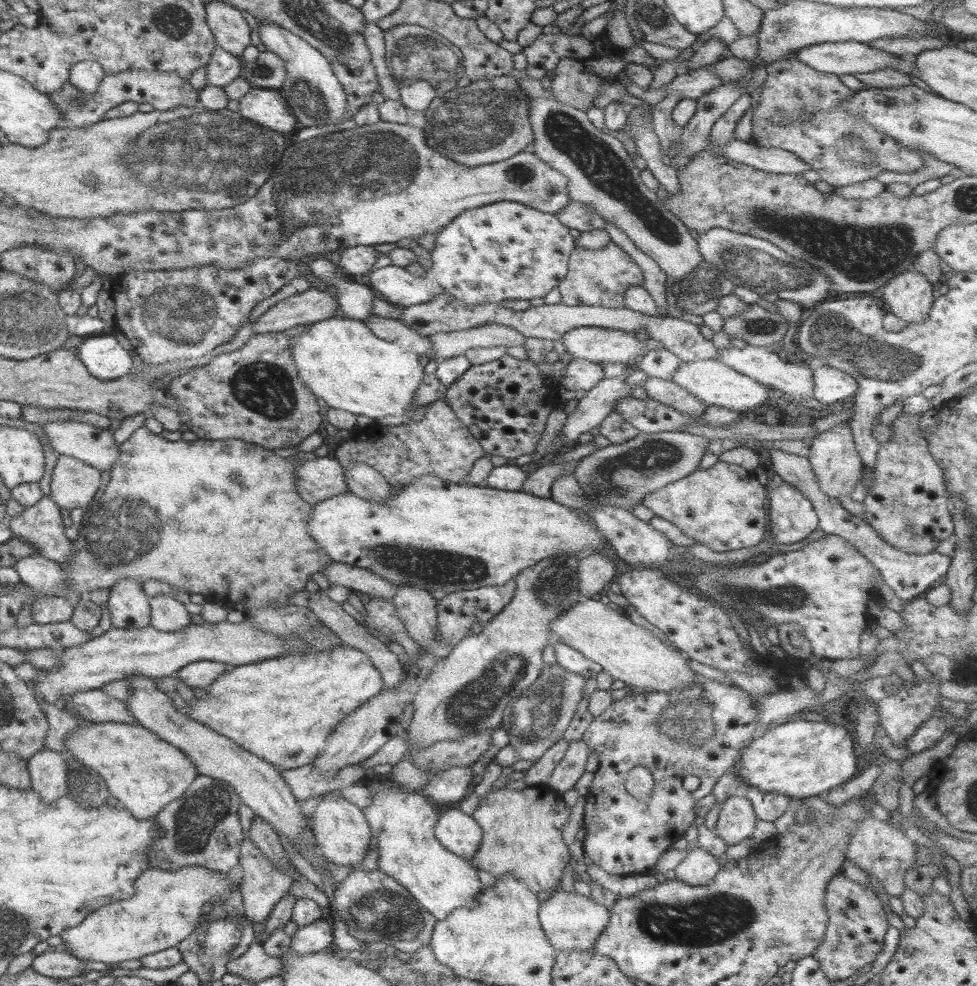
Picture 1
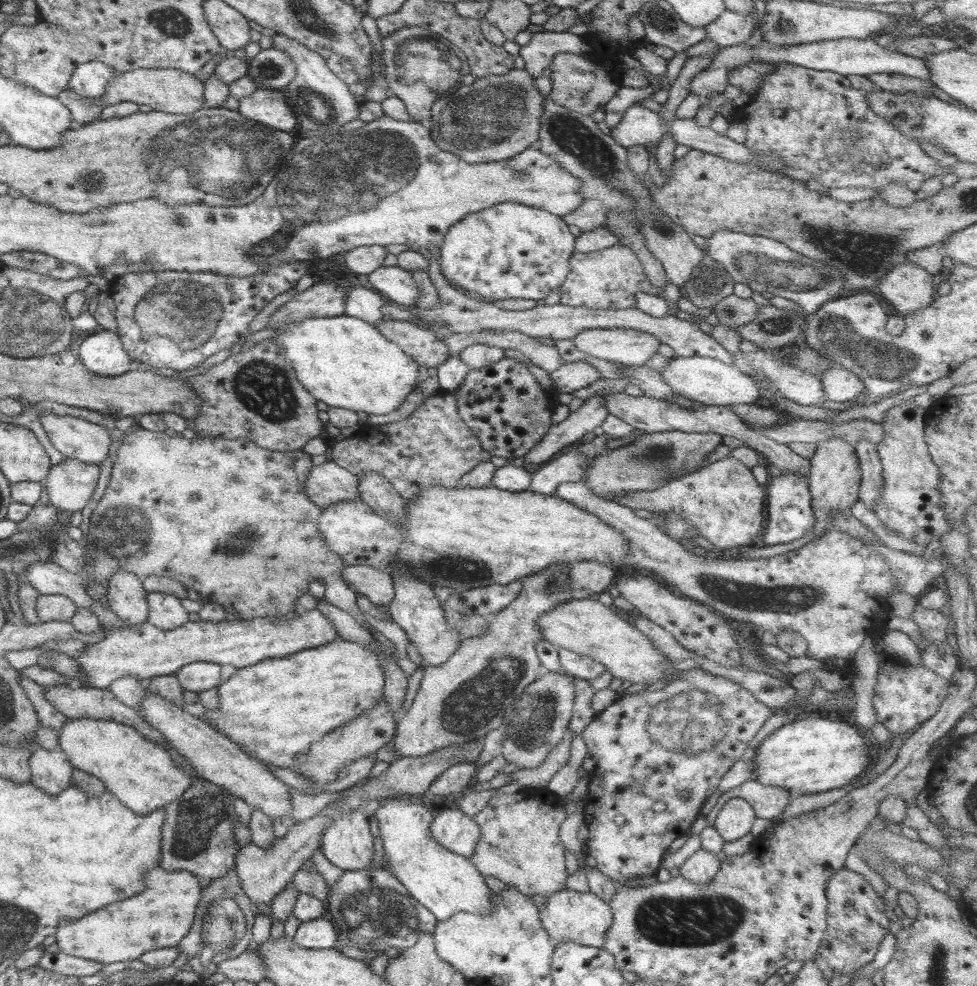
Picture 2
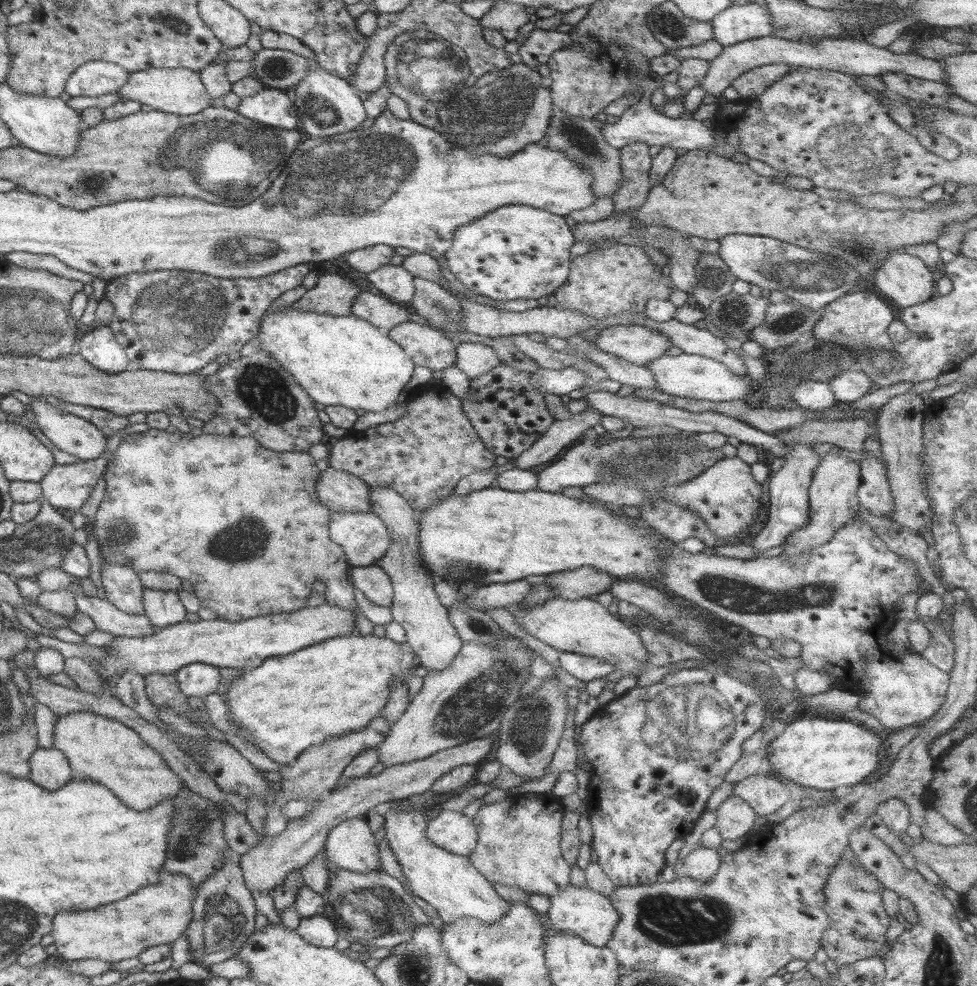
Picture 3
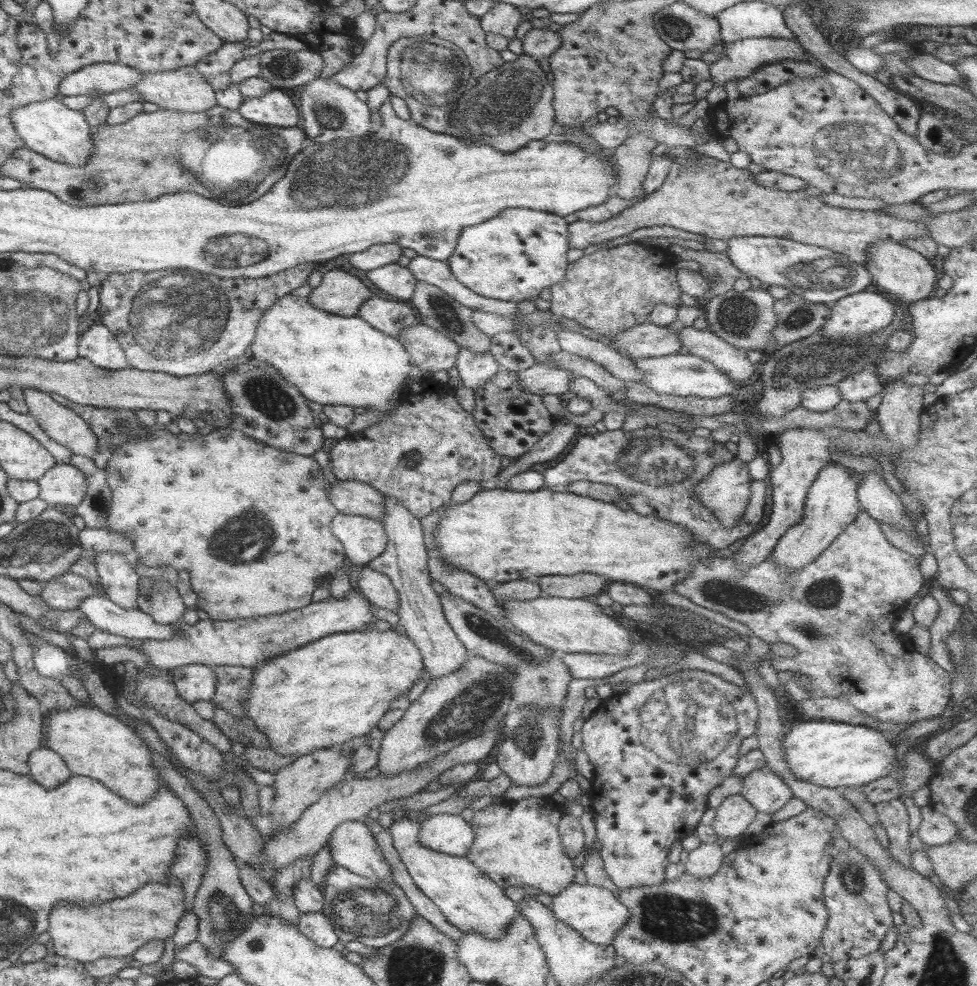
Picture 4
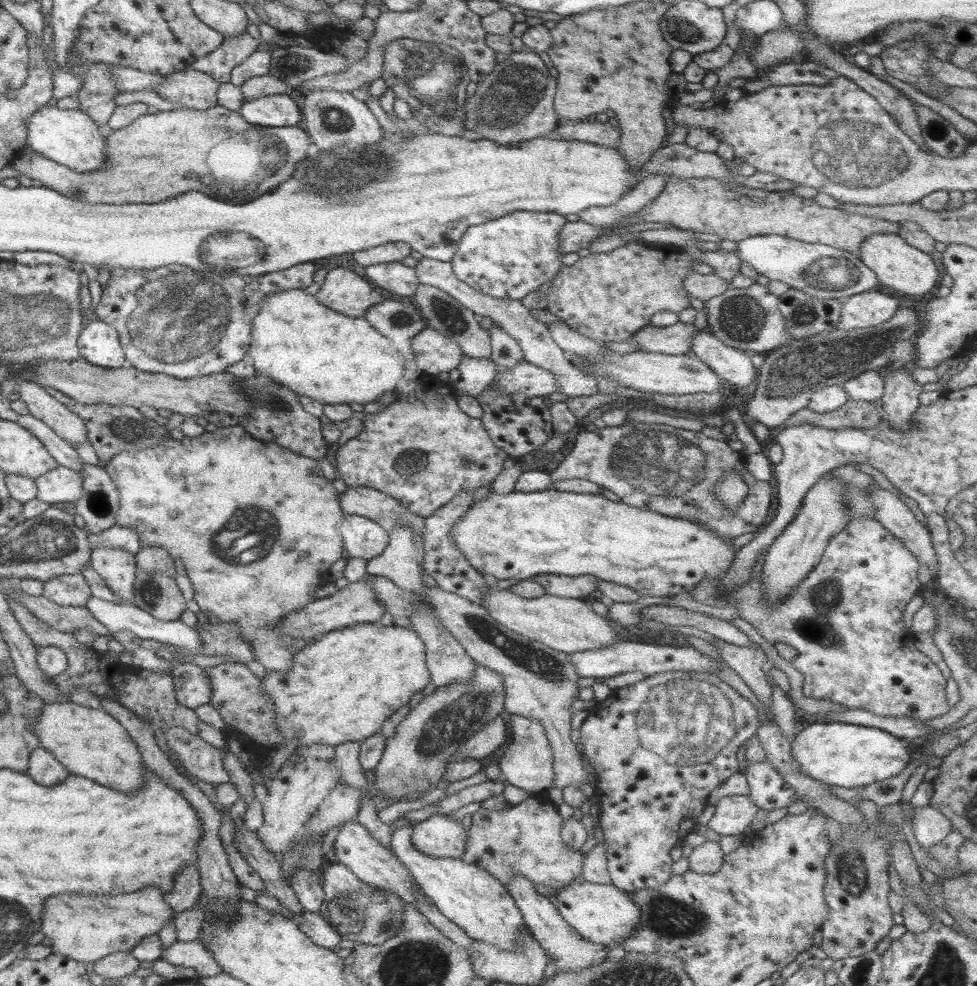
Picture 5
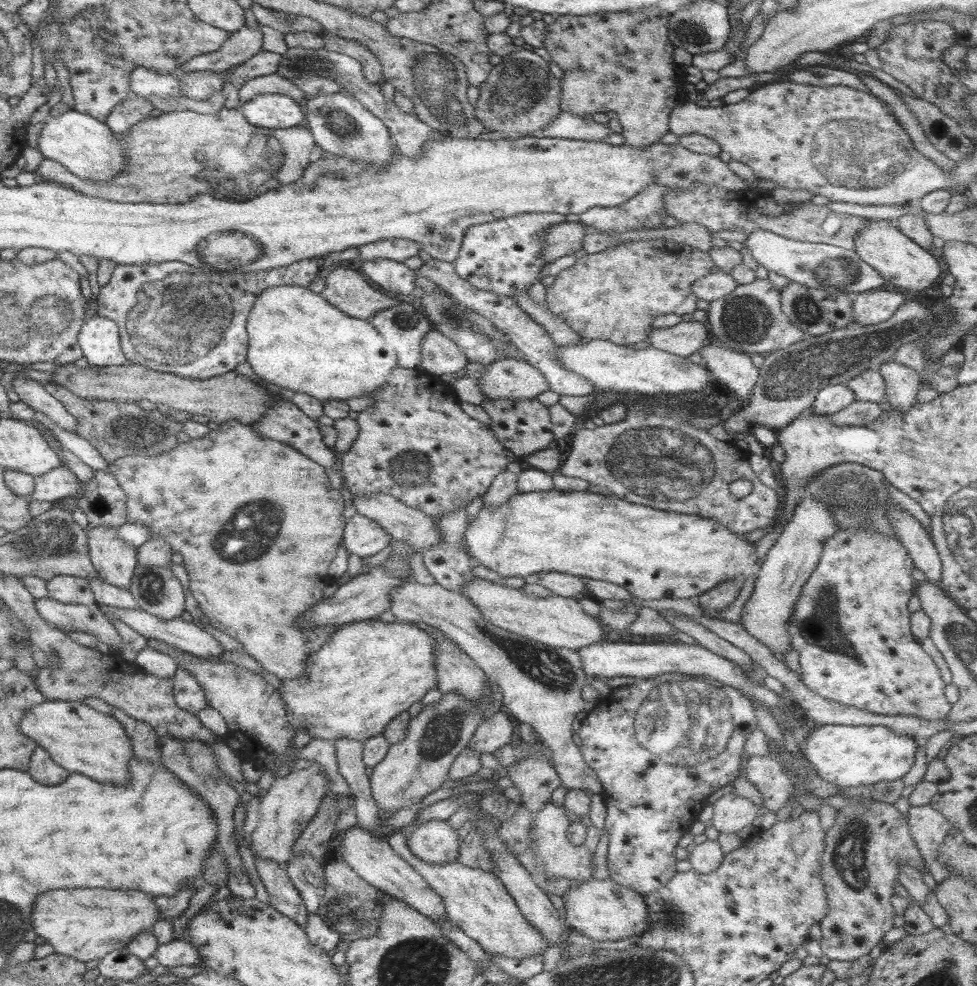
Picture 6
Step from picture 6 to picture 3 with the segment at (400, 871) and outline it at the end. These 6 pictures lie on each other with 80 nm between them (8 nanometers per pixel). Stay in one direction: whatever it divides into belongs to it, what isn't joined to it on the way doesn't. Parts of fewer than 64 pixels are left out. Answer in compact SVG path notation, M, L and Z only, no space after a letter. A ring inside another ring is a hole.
M366 817L345 820L330 829L325 842L327 858L339 869L366 874L379 870L374 828Z

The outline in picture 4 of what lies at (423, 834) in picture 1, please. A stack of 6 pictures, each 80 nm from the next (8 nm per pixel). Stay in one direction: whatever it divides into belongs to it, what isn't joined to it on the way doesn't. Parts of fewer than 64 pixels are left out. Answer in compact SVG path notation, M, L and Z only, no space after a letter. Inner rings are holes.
M406 812L395 816L389 827L394 848L416 886L441 910L452 926L458 927L458 930L475 930L482 937L500 940L519 913L516 903L506 896L505 889L489 879L466 857L450 856L420 844L420 827L420 822L408 817Z

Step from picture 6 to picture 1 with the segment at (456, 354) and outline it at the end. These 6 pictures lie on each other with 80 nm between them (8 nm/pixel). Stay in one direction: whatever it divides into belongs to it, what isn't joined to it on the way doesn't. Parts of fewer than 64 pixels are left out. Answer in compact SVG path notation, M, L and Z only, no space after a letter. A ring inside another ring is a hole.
M373 314L362 321L376 336L382 340L398 345L407 353L433 358L433 348L429 338L422 336L402 321Z

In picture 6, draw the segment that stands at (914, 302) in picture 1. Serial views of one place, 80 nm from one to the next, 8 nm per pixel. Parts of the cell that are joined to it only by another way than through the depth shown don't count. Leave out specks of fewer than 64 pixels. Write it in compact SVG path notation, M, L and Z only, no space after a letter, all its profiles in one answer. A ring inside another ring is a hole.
M869 219L866 226L858 231L854 244L859 259L880 273L886 284L894 284L904 290L926 290L940 276L936 258L889 220Z

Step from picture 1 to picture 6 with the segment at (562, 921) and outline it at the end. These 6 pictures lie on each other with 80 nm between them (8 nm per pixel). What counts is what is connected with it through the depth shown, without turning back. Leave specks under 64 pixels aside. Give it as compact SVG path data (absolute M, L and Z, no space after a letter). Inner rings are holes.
M586 880L574 883L562 896L566 923L571 929L594 941L621 941L635 938L649 927L648 911L643 895L615 880Z

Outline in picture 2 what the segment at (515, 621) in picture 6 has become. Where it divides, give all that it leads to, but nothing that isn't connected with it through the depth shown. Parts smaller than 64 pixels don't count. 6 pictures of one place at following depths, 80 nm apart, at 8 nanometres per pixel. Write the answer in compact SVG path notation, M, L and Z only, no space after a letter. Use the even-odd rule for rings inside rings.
M596 597L564 602L550 612L541 614L537 618L537 625L546 641L576 654L589 656L622 681L651 686L662 678L672 682L673 676L680 672L652 644L650 638L612 612L610 607L601 604Z

